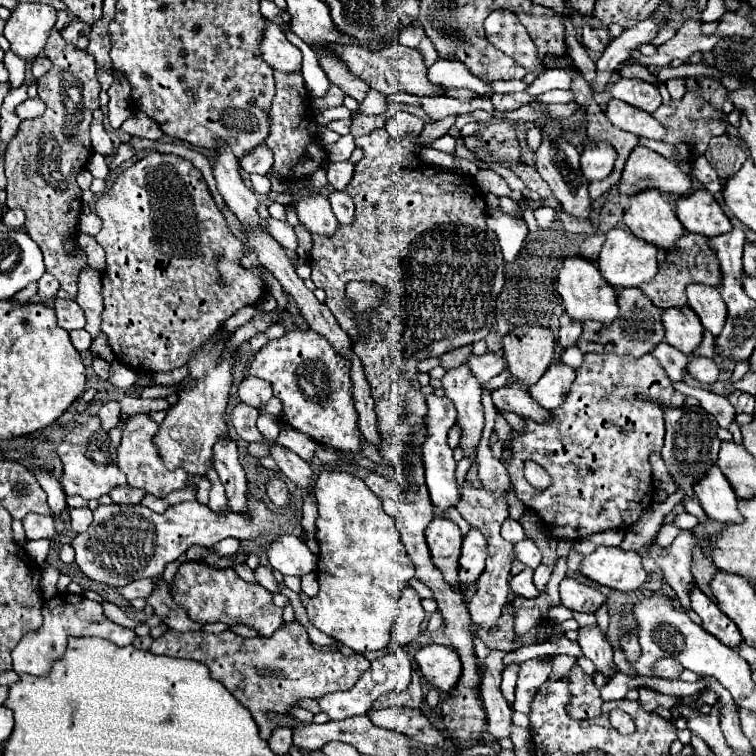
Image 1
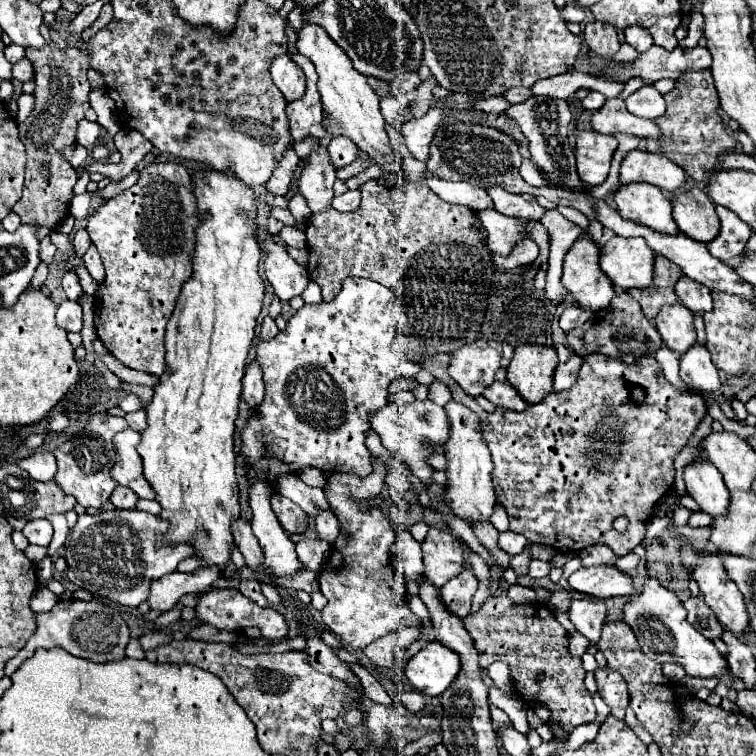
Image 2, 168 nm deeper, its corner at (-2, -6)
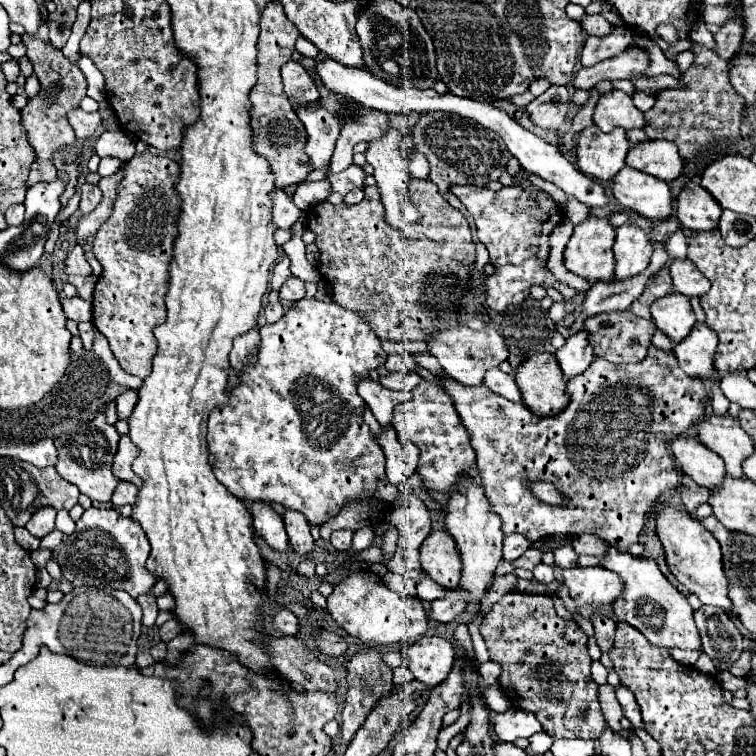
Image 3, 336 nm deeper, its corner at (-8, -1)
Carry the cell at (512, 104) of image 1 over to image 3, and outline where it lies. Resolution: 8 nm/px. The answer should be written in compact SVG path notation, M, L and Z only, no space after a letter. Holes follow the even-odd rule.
M550 86L542 96L534 98L526 108L530 120L542 128L560 128L568 112L570 92L566 86Z

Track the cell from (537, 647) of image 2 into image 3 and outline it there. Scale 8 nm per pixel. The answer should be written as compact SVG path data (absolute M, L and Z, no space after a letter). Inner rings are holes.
M514 592L502 596L484 616L480 624L480 634L490 652L490 660L500 664L502 668L498 684L514 708L532 712L542 724L542 730L552 738L600 738L606 722L598 704L598 684L590 676L592 660L586 648L588 636L576 622L564 620L556 614L550 596L530 596Z

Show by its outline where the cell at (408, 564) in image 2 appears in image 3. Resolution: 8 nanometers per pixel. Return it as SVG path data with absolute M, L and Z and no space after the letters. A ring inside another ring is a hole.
M426 574L422 576L422 580L418 580L416 584L418 588L418 598L420 600L426 600L426 602L434 602L438 598L444 598L446 590L444 588L438 588L438 584L434 584L434 580L430 580Z

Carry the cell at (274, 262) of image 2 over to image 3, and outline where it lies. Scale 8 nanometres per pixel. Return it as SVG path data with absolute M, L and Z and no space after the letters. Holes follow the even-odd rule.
M290 278L282 288L280 288L280 298L288 302L298 302L304 298L304 282L300 278Z

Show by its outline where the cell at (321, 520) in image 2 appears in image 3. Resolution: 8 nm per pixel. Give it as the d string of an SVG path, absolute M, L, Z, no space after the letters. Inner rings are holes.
M338 530L338 532L332 532L332 538L330 538L330 544L340 550L340 552L348 552L352 548L352 530Z

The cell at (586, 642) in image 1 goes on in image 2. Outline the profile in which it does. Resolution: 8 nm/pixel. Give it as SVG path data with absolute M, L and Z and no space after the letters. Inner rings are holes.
M596 667L594 671L596 681L598 681L598 689L602 699L606 701L608 707L628 707L630 697L628 697L628 689L626 689L626 681L624 677L620 677L620 673L616 673L614 669L606 667Z

